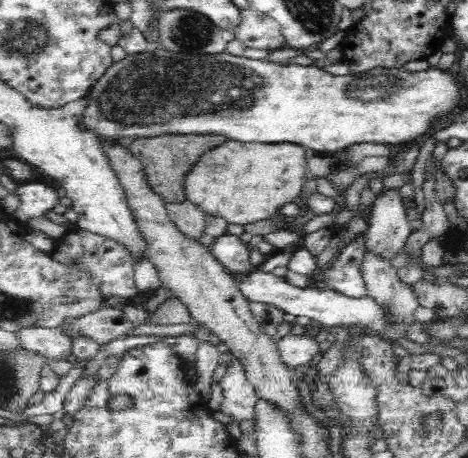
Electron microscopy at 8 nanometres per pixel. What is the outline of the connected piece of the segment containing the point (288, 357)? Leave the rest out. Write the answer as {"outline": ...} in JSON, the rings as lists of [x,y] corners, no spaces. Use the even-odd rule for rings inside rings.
{"outline":[[[288,335],[276,339],[277,350],[288,370],[310,363],[319,352],[319,343],[309,335]]]}

